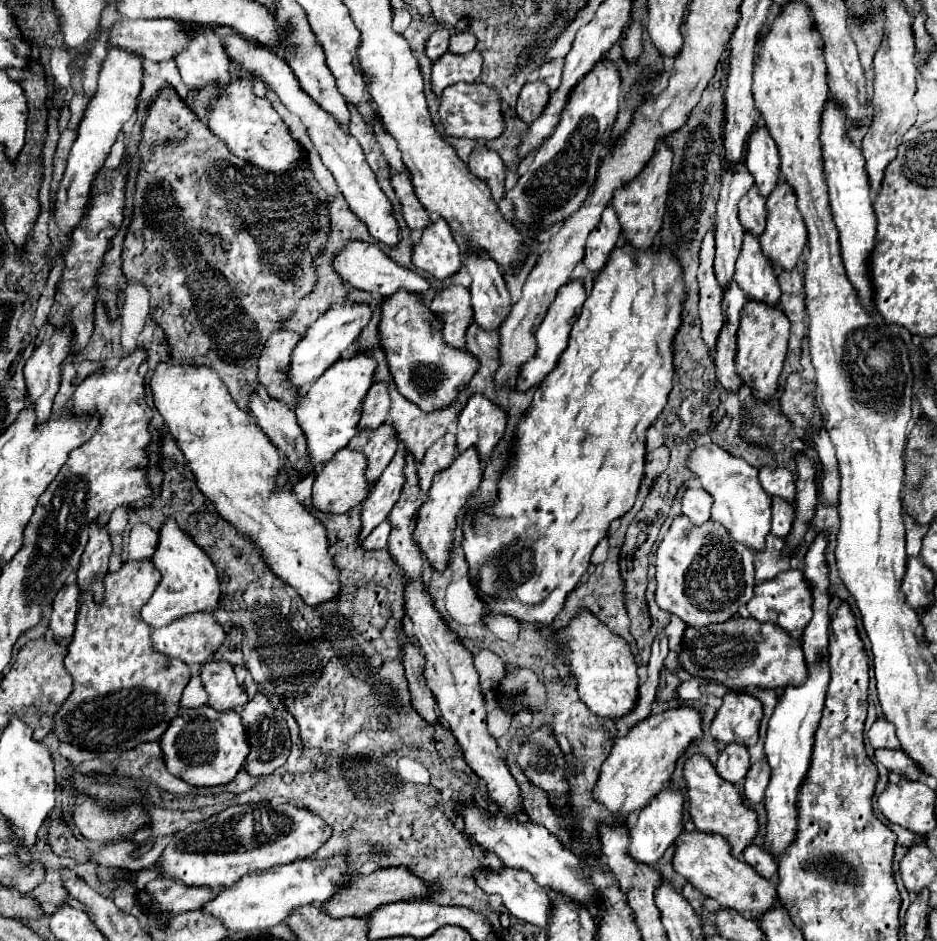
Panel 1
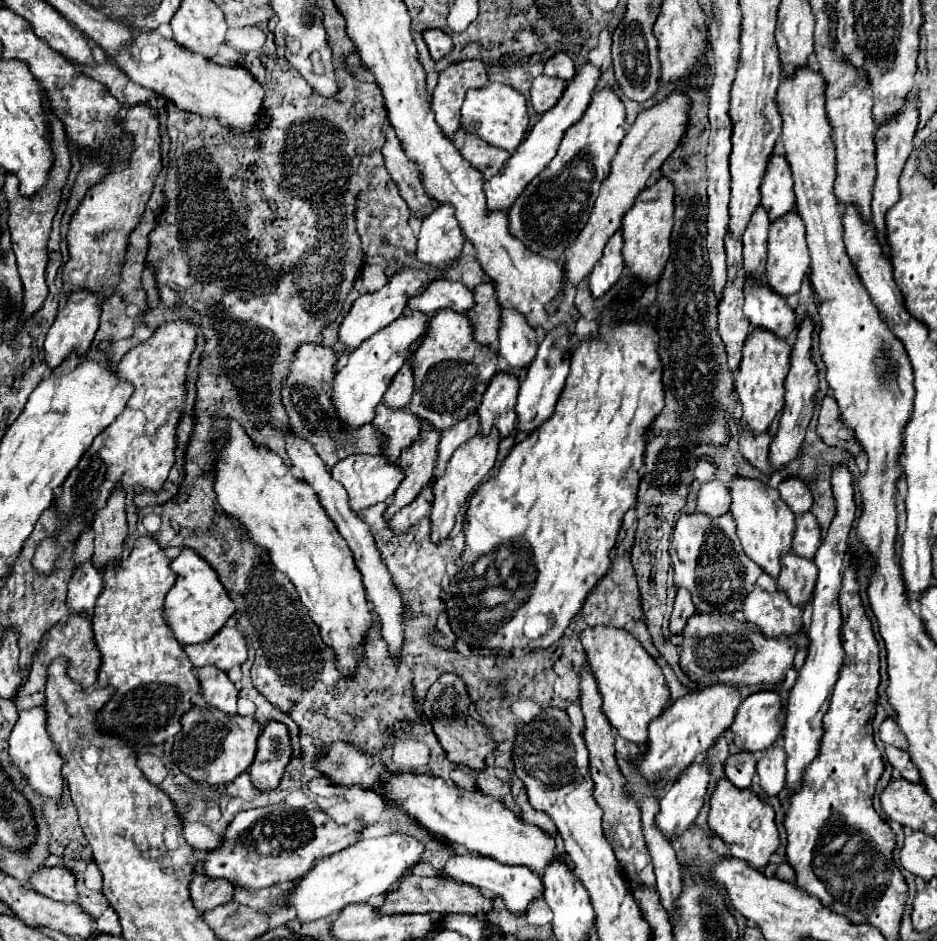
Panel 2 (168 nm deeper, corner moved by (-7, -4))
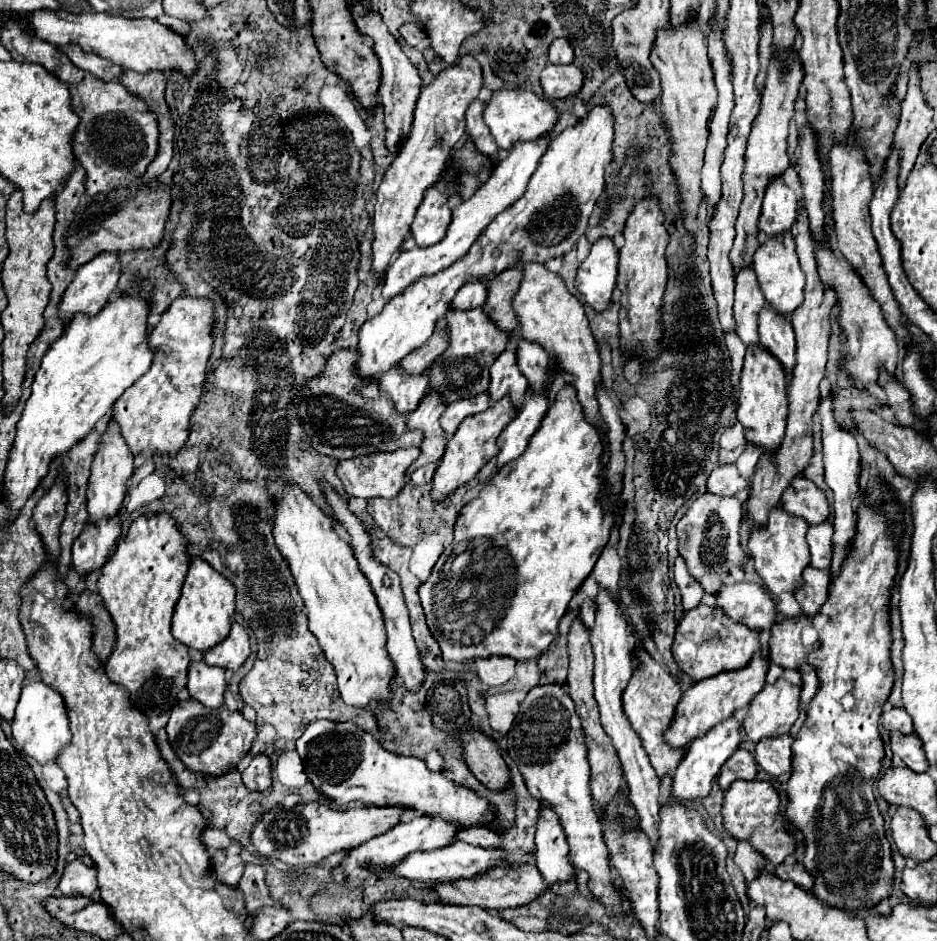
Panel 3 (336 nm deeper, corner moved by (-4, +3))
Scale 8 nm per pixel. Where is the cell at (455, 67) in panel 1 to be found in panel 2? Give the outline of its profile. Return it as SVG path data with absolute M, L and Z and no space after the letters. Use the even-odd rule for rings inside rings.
M466 59L440 71L438 85L432 93L432 111L448 139L460 131L460 107L468 89L486 87L488 73L480 59Z

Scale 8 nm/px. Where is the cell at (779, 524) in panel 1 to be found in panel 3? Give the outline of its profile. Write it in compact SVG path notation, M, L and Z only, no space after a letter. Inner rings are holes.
M827 522L813 524L807 530L811 564L815 568L827 568L829 566L829 538L831 538L831 534L833 534L833 526Z

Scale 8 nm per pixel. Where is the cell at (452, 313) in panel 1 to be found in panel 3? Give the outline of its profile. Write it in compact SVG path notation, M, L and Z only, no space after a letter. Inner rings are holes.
M515 265L487 282L487 302L483 306L483 312L499 330L505 332L517 328L517 318L513 318L511 310L511 298L513 290L517 290L517 280L521 280L521 270Z

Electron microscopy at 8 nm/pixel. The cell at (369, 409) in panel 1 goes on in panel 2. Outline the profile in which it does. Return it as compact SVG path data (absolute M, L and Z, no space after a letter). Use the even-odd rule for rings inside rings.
M404 365L400 373L396 373L396 377L392 379L392 385L388 387L388 391L384 393L384 403L392 409L406 407L408 401L412 399L412 391L414 391L412 365Z

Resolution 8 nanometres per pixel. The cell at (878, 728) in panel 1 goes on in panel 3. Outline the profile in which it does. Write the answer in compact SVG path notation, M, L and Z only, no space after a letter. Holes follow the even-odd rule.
M891 708L891 710L883 712L881 724L887 730L899 730L901 734L913 734L913 720L909 718L909 714L903 708Z

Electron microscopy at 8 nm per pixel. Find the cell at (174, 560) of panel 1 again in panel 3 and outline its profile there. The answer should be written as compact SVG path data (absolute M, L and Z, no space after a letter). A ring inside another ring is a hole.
M193 556L183 582L181 598L173 614L173 636L193 650L207 650L221 642L231 628L231 614L235 610L235 586L217 574L205 560Z

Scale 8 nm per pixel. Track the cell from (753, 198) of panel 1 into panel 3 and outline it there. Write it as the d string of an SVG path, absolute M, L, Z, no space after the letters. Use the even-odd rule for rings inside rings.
M753 264L741 266L735 276L735 322L737 334L745 346L759 344L757 336L757 310L765 306L765 296L759 288Z

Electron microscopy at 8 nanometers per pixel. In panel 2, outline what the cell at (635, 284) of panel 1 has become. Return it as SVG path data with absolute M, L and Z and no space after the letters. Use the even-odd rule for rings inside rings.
M622 303L602 315L600 335L582 341L582 345L572 353L572 365L570 351L566 351L568 329L560 327L552 329L544 337L534 363L526 371L518 393L516 413L518 431L528 437L510 451L498 473L482 483L472 495L464 521L466 547L460 555L460 571L444 591L450 629L468 647L480 651L502 649L506 653L526 647L552 647L564 635L564 629L586 601L590 589L610 567L608 555L616 543L622 517L636 501L640 483L638 471L644 465L642 455L646 447L646 431L664 407L662 365L656 351L654 323L616 323L620 307ZM484 557L488 565L482 575L476 575L474 565ZM538 613L548 619L548 629L542 637L528 639L524 635L524 623L528 617Z

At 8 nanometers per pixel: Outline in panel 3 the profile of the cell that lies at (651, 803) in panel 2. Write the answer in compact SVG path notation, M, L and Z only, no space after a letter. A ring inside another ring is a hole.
M605 590L597 594L597 618L595 618L595 628L591 630L591 644L593 644L593 654L595 654L595 700L599 704L601 724L605 732L611 736L613 746L619 754L623 774L625 774L625 780L631 792L629 798L639 816L641 832L651 840L651 846L655 848L657 838L659 838L659 820L661 820L659 818L659 808L661 808L659 806L659 776L653 770L641 746L641 740L637 738L637 734L633 734L633 728L629 726L629 720L625 720L625 714L621 710L621 690L627 686L631 678L631 670L633 670L629 652L635 644L635 638L631 634L631 628L623 620L617 602L613 602L613 598Z

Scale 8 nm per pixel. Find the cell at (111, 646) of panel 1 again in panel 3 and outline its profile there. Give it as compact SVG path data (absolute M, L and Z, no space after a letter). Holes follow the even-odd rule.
M167 514L159 516L139 516L127 530L127 536L119 542L117 550L105 566L101 568L101 578L97 582L99 594L111 620L115 624L115 648L105 662L105 672L113 682L123 682L131 696L131 704L141 710L147 718L167 714L177 702L177 694L187 686L189 668L189 648L171 636L171 616L181 594L181 586L187 574L189 556L185 554L185 538L177 530L177 524Z

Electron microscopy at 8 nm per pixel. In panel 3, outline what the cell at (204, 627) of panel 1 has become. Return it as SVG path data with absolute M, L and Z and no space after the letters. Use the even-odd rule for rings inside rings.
M235 622L231 626L229 636L223 642L219 642L217 646L203 652L203 660L209 666L221 666L225 670L237 670L247 660L249 652L251 652L251 644L249 644L247 630Z

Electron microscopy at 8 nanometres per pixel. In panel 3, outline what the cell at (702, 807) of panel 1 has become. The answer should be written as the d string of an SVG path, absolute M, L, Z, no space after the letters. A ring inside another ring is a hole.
M735 780L723 798L723 828L735 840L747 840L757 852L761 852L771 864L781 864L785 856L795 850L795 840L783 828L783 816L779 814L779 796L769 782L763 780Z

